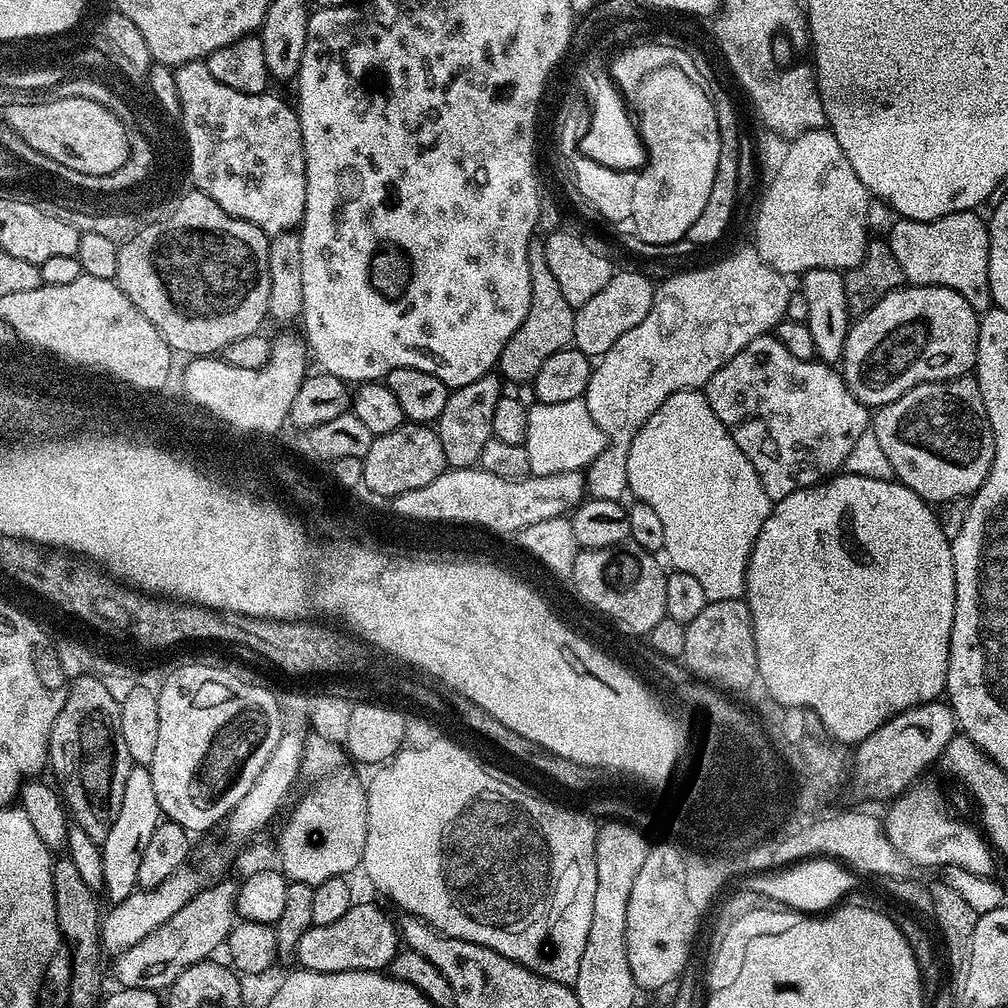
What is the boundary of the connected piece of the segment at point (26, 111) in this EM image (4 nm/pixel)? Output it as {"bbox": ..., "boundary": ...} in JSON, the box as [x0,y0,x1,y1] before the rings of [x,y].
{"bbox":[2,97,129,175],"boundary":[[[68,97],[61,101],[46,102],[45,105],[7,104],[2,108],[4,120],[13,128],[15,139],[26,142],[38,154],[46,154],[60,162],[62,169],[81,172],[84,175],[108,175],[118,170],[127,161],[129,153],[128,131],[122,122],[104,105],[86,98]]]}

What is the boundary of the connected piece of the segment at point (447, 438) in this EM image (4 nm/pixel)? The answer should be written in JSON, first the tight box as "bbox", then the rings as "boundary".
{"bbox":[434,374,502,468],"boundary":[[[489,374],[449,391],[446,407],[434,421],[448,468],[475,468],[479,465],[482,446],[486,446],[486,442],[493,439],[494,406],[498,406],[502,395],[500,384],[502,385],[502,380],[499,375]]]}

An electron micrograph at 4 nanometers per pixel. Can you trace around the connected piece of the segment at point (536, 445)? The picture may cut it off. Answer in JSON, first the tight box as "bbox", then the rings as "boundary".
{"bbox":[524,399,598,476],"boundary":[[[583,399],[553,404],[533,403],[528,409],[528,429],[524,449],[530,458],[529,473],[534,476],[553,476],[559,472],[580,472],[596,459],[598,429]]]}

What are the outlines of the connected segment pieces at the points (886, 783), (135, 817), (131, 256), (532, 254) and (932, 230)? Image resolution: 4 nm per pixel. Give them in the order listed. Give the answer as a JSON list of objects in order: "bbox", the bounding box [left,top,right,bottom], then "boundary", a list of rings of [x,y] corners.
[{"bbox":[854,702,958,798],"boundary":[[[933,702],[931,704],[919,704],[916,708],[906,710],[898,714],[893,720],[887,720],[874,734],[860,741],[854,748],[854,768],[856,764],[856,784],[868,796],[888,796],[895,798],[911,789],[917,783],[916,780],[932,763],[943,757],[946,746],[957,735],[958,725],[956,716],[951,707],[944,702]]]},{"bbox":[102,766,162,902],"boundary":[[[134,766],[126,778],[126,790],[122,794],[122,810],[118,810],[118,818],[114,818],[114,826],[110,826],[110,834],[102,842],[104,853],[104,886],[109,901],[115,902],[126,898],[137,891],[136,875],[138,866],[142,866],[142,856],[146,854],[146,846],[150,837],[160,825],[162,813],[158,806],[158,794],[154,794],[154,778],[148,766]]]},{"bbox":[115,190,270,358],"boundary":[[[189,190],[189,192],[177,202],[176,209],[174,209],[165,220],[156,220],[153,224],[148,225],[145,223],[138,232],[134,233],[132,237],[119,245],[118,274],[116,275],[115,281],[126,294],[126,298],[130,298],[130,302],[134,302],[134,306],[138,306],[138,310],[141,314],[155,326],[158,330],[158,334],[162,334],[162,338],[172,347],[173,353],[180,354],[180,352],[185,352],[185,357],[188,358],[216,356],[217,354],[223,353],[224,348],[228,346],[230,342],[236,342],[238,338],[257,335],[257,333],[261,331],[260,323],[266,320],[268,316],[268,303],[270,302],[268,241],[269,237],[265,236],[262,230],[258,230],[258,228],[250,222],[239,220],[230,214],[226,214],[226,212],[218,206],[218,202],[214,202],[214,198],[210,198],[206,194],[195,190]]]},{"bbox":[498,238,576,384],"boundary":[[[533,238],[528,247],[528,265],[530,266],[530,310],[526,310],[526,318],[522,318],[522,326],[514,330],[510,342],[502,350],[498,361],[498,372],[505,381],[512,384],[524,384],[535,381],[538,370],[542,370],[542,362],[550,358],[550,354],[558,354],[558,350],[572,344],[574,334],[574,318],[576,309],[566,302],[558,281],[554,279],[550,266],[546,266],[546,250],[544,240]]]},{"bbox":[886,211,993,314],"boundary":[[[971,211],[946,214],[937,220],[900,218],[886,233],[886,239],[909,285],[949,288],[962,294],[977,314],[983,314],[993,307],[990,294],[990,238],[985,217],[976,215],[980,214]]]}]

